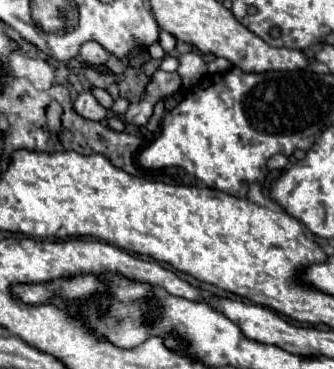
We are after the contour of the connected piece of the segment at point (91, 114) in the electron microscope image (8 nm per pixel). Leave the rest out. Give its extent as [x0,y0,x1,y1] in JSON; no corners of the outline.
[74,92,108,122]

